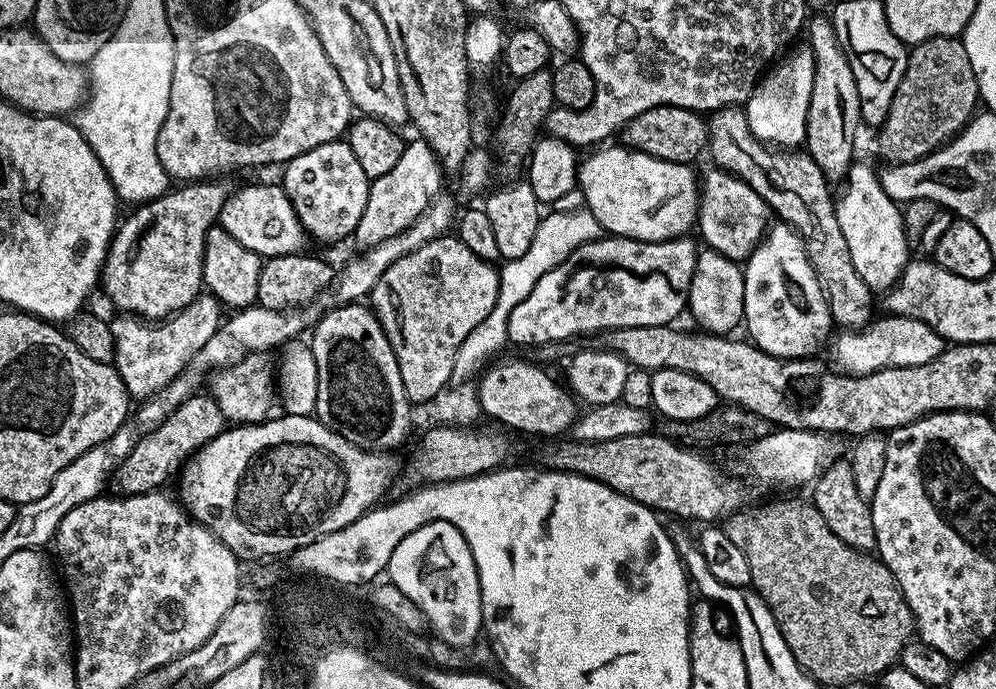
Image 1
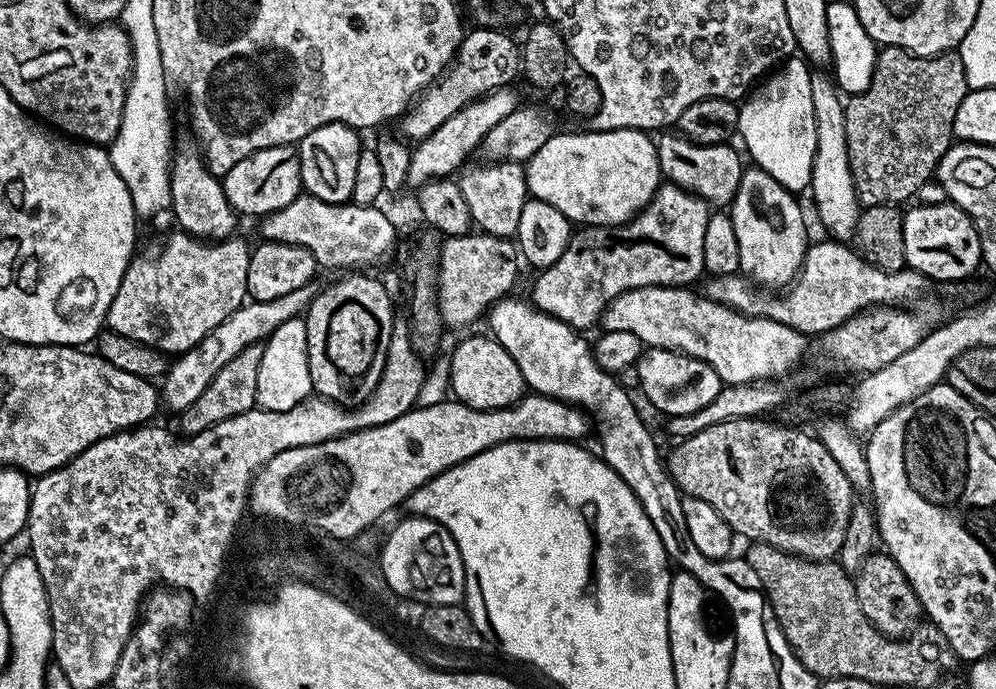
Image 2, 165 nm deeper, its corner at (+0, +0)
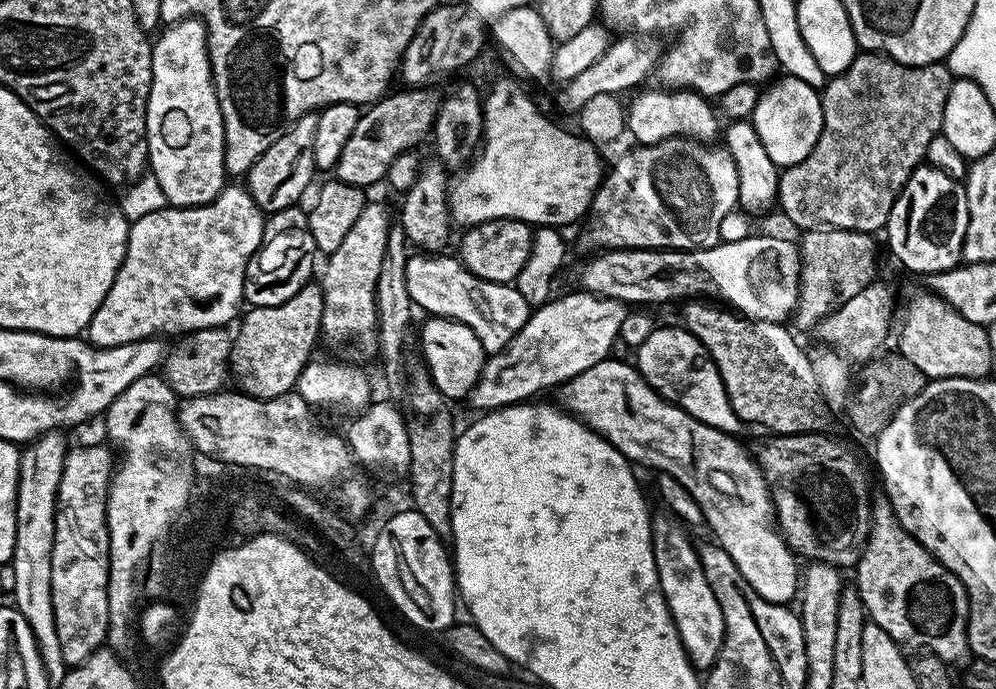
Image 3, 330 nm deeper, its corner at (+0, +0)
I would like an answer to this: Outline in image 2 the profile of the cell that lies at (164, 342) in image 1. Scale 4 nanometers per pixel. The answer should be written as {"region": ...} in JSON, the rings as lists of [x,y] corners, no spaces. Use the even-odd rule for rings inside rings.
{"region":[[[175,230],[164,240],[161,248],[148,252],[145,256],[137,255],[128,263],[126,274],[118,286],[118,294],[114,294],[114,302],[110,302],[110,310],[106,324],[111,331],[126,334],[126,338],[134,338],[152,348],[158,348],[165,354],[188,352],[214,326],[218,326],[234,310],[245,303],[248,296],[248,258],[249,245],[244,245],[237,238],[229,238],[219,242],[205,242],[188,235],[183,230]]]}

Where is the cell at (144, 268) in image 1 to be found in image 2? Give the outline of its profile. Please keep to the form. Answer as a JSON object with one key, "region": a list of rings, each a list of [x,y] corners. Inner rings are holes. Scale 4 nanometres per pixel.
{"region":[[[291,144],[258,150],[231,168],[222,177],[222,183],[226,198],[237,213],[248,211],[255,218],[260,218],[269,212],[277,212],[290,206],[290,202],[301,195],[300,153]]]}

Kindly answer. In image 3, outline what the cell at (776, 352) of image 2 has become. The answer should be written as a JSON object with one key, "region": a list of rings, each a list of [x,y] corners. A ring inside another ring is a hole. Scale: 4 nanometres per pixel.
{"region":[[[575,291],[558,298],[553,297],[535,309],[511,342],[502,351],[491,353],[485,359],[479,380],[468,395],[468,402],[478,408],[477,411],[492,411],[493,408],[529,401],[546,388],[555,389],[611,355],[610,350],[617,343],[622,324],[628,317],[629,305],[618,299],[594,295],[592,292]]]}

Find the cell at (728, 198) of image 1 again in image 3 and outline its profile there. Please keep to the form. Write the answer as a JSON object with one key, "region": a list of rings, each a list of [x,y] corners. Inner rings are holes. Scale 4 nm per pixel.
{"region":[[[655,86],[649,92],[640,90],[631,97],[632,105],[627,105],[627,131],[632,134],[637,145],[657,144],[671,136],[686,136],[690,140],[712,142],[721,135],[722,124],[716,121],[718,112],[710,105],[709,97],[691,90],[665,90]]]}

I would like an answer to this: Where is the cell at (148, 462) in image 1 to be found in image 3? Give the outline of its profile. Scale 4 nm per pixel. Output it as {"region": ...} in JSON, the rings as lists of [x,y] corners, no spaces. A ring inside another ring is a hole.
{"region":[[[316,282],[298,290],[298,294],[282,302],[282,306],[249,307],[239,321],[240,333],[235,333],[232,342],[230,372],[240,383],[239,389],[260,400],[278,398],[278,394],[293,391],[300,383],[302,370],[313,359],[316,340],[318,344],[321,339],[323,309],[324,289]]]}

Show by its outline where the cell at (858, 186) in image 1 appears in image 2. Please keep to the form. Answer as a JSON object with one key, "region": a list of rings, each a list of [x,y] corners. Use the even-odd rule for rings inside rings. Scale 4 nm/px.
{"region":[[[820,74],[813,75],[810,94],[814,98],[814,122],[816,123],[816,153],[812,167],[810,193],[816,203],[816,212],[824,228],[833,240],[848,242],[855,237],[856,224],[860,221],[862,205],[856,198],[856,183],[852,177],[850,154],[846,146],[845,101],[835,83]]]}

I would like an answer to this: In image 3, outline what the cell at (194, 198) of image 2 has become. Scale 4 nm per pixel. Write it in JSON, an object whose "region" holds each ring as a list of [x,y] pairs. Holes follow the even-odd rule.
{"region":[[[199,18],[177,20],[155,37],[152,44],[152,85],[150,98],[146,102],[144,136],[148,140],[150,175],[156,179],[158,186],[162,186],[162,194],[166,194],[171,207],[193,208],[208,204],[226,187],[222,110],[218,106],[216,85],[212,83],[212,67],[208,61],[208,31]]]}

